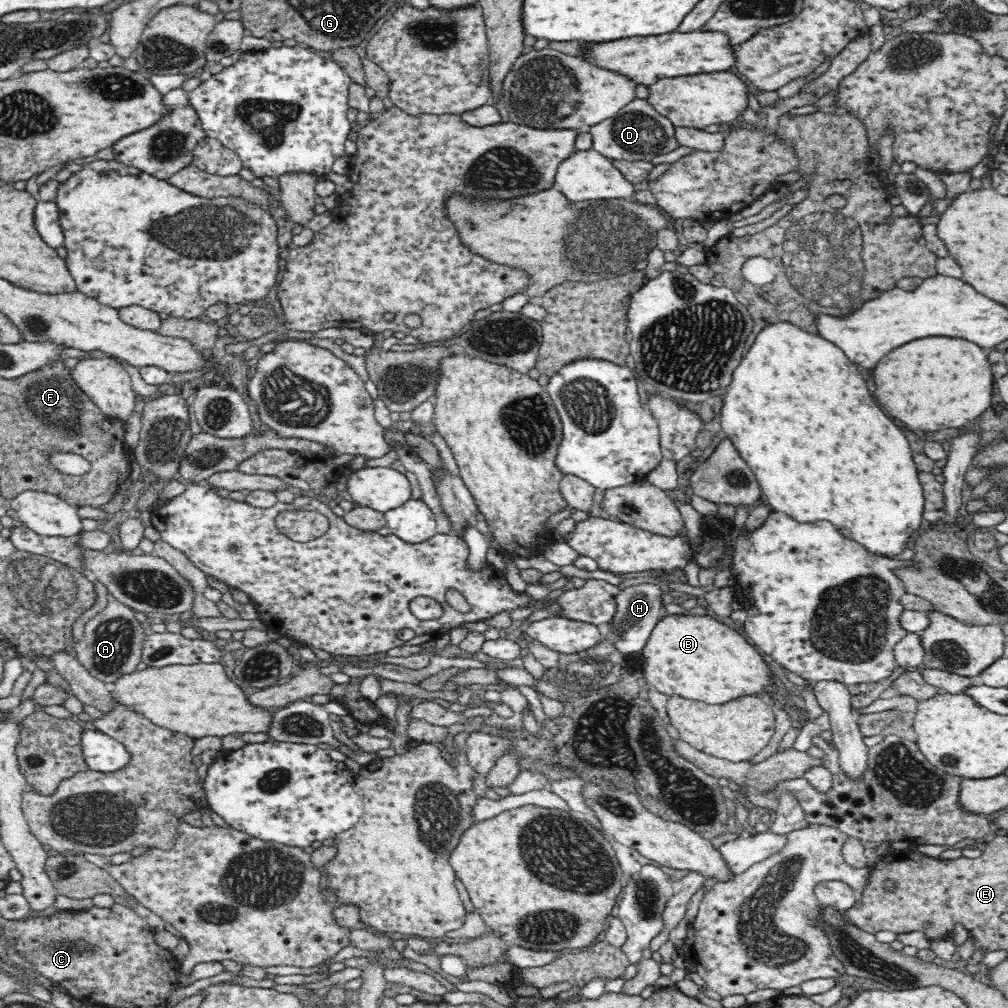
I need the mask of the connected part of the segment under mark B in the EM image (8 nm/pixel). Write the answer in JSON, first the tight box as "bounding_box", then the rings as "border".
{"bounding_box":[642,615,776,705],"border":[[[669,615],[659,620],[653,628],[645,647],[642,650],[646,682],[656,691],[670,696],[680,696],[710,705],[722,705],[732,702],[740,696],[756,696],[775,692],[773,680],[776,675],[770,665],[764,661],[761,651],[750,645],[748,640],[736,629],[718,621],[710,615]]]}

